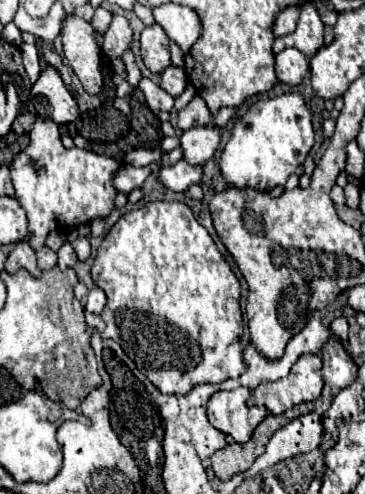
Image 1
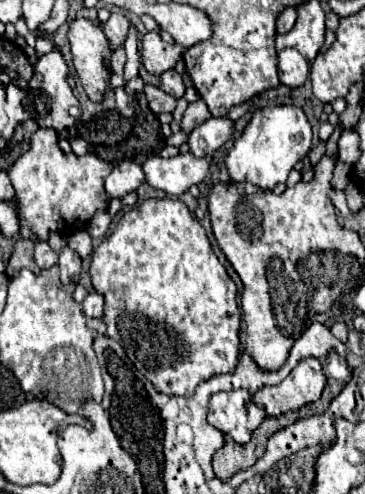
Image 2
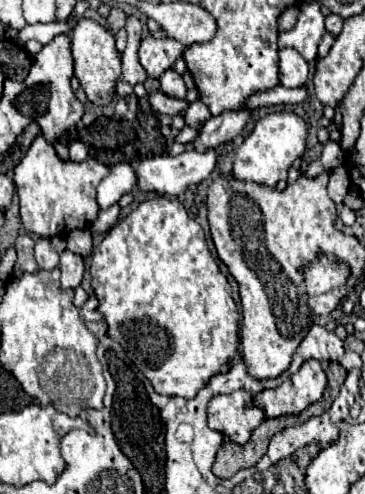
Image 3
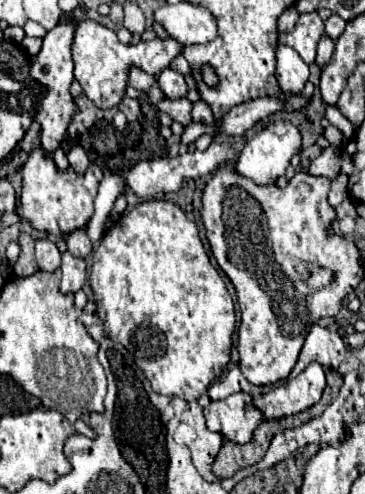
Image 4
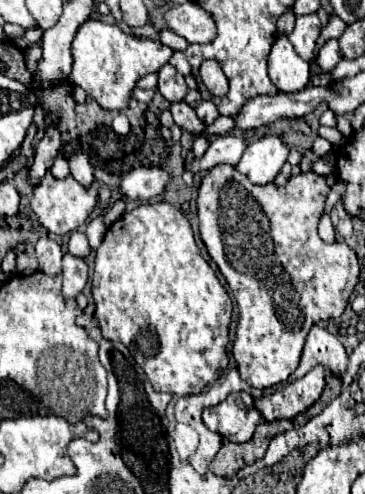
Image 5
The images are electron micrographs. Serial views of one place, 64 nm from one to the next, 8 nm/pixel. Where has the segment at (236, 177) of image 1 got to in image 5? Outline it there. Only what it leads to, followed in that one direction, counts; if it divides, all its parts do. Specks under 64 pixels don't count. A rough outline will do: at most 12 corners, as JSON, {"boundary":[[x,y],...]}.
{"boundary":[[278,136],[252,142],[236,170],[270,184],[288,158]]}

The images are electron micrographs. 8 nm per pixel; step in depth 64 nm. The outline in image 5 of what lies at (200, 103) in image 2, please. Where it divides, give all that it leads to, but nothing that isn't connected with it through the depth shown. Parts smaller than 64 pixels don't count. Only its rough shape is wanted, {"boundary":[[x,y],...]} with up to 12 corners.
{"boundary":[[202,102],[196,114],[204,124],[212,124],[220,112],[212,102]]}

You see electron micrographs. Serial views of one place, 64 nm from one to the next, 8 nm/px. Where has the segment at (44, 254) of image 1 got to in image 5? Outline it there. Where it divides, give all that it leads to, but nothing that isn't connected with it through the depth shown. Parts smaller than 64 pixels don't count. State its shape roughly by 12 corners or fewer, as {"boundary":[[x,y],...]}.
{"boundary":[[48,236],[36,242],[40,270],[48,276],[62,272],[60,246]]}

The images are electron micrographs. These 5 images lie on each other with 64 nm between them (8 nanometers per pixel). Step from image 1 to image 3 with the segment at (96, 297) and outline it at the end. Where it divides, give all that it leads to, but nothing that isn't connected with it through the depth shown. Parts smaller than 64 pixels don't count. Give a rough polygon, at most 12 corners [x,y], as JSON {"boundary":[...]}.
{"boundary":[[88,298],[82,306],[82,318],[95,322],[102,319],[98,300]]}

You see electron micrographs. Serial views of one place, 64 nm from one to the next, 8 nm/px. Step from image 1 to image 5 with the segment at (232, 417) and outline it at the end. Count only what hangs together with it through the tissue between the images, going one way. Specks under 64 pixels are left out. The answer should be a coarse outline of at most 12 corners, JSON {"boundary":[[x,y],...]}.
{"boundary":[[248,392],[204,410],[208,430],[248,442],[260,412]]}

